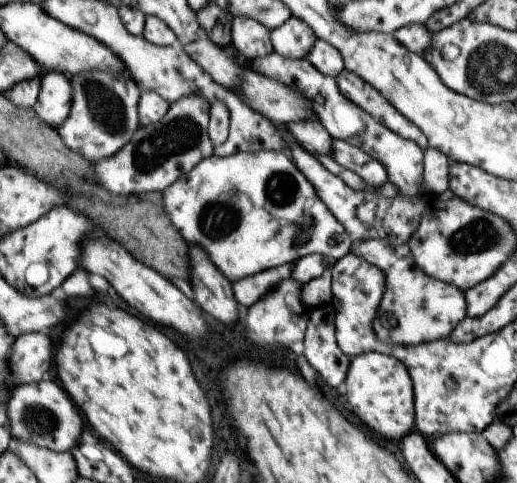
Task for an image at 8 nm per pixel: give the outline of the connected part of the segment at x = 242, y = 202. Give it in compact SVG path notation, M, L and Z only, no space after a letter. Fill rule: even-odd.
M255 151L255 152L238 152L227 156L216 156L212 154L206 159L198 162L198 165L188 171L187 174L180 175L178 179L172 185L169 185L163 192L161 192L162 205L164 205L164 211L168 215L169 221L180 232L181 237L187 243L199 244L204 252L208 255L208 261L220 271L220 273L232 284L243 277L254 275L260 271L264 271L268 268L273 268L284 263L292 263L296 261L300 256L308 254L322 254L329 258L339 260L343 255L350 252L351 239L346 235L346 231L340 222L326 209L326 205L320 201L320 197L316 195L316 191L312 189L312 185L308 183L308 179L300 173L300 170L294 165L291 157L287 153L280 153L280 151ZM298 231L304 231L304 237L306 241L304 243L298 243L300 233Z

